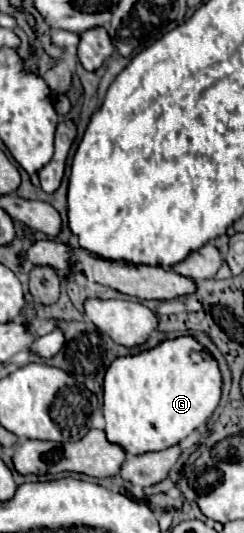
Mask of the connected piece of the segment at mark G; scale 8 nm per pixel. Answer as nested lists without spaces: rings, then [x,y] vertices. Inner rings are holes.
[[[178,337],[166,341],[152,351],[144,351],[132,357],[118,357],[112,361],[104,375],[104,419],[106,439],[120,445],[130,455],[142,455],[150,451],[164,451],[178,445],[184,437],[194,433],[200,425],[204,427],[208,417],[214,413],[222,393],[222,377],[212,355],[196,343],[194,337]]]

